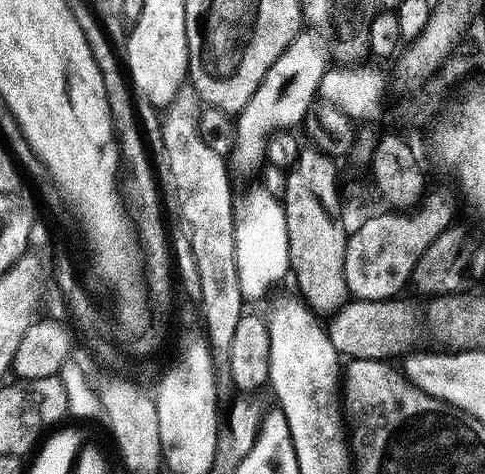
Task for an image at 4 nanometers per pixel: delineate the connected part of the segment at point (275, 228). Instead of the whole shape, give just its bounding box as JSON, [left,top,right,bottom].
[233,188,290,302]

